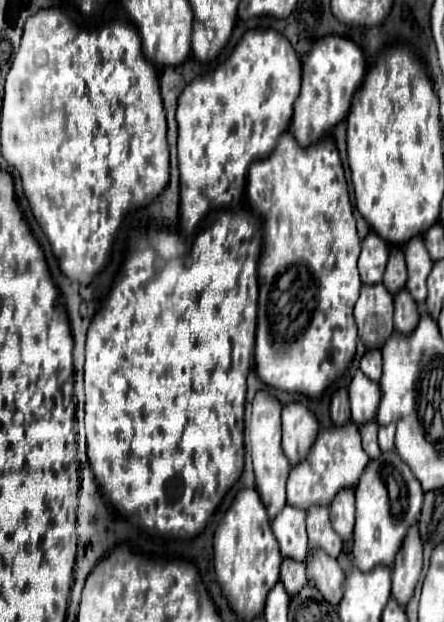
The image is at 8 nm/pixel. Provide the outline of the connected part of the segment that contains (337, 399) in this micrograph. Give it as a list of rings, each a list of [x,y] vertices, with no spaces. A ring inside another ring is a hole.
[[[342,387],[330,397],[330,415],[336,425],[342,425],[350,419],[350,403],[348,403],[348,391]]]

